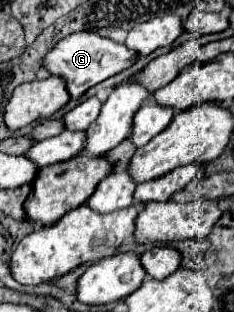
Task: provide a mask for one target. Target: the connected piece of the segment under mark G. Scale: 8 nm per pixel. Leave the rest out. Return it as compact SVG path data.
M82 31L82 33L72 33L68 37L64 37L44 59L44 67L52 73L52 75L60 75L66 79L66 87L70 91L72 99L80 99L90 87L94 87L96 83L132 67L136 63L138 55L134 51L130 51L126 45L114 43L108 37L100 37L92 31Z

